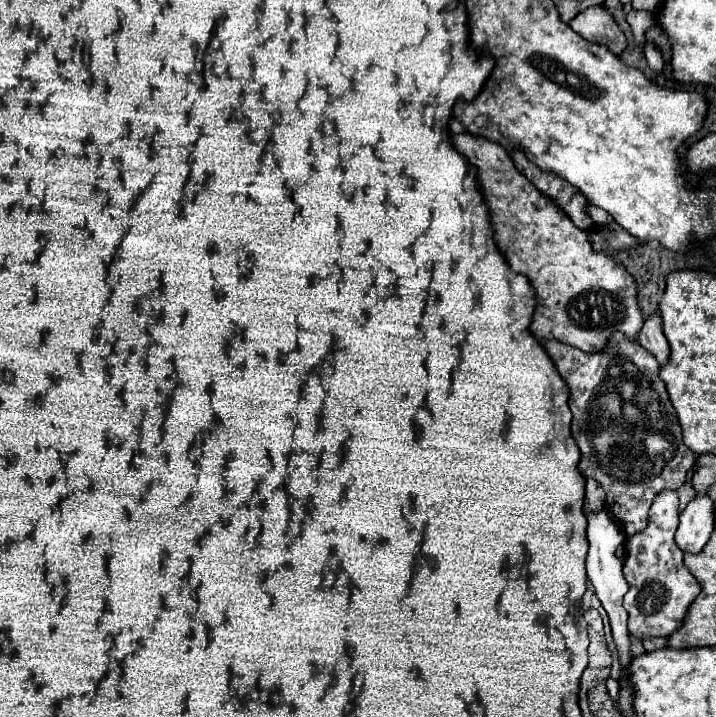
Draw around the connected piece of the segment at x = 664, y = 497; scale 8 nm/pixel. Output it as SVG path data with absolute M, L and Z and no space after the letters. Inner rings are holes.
M674 490L660 492L650 508L648 528L626 538L624 548L624 576L630 590L624 596L624 608L628 612L628 630L632 636L644 640L652 636L670 636L678 630L686 618L690 604L700 594L700 584L682 562L682 552L674 544L674 532L678 526L678 494Z

